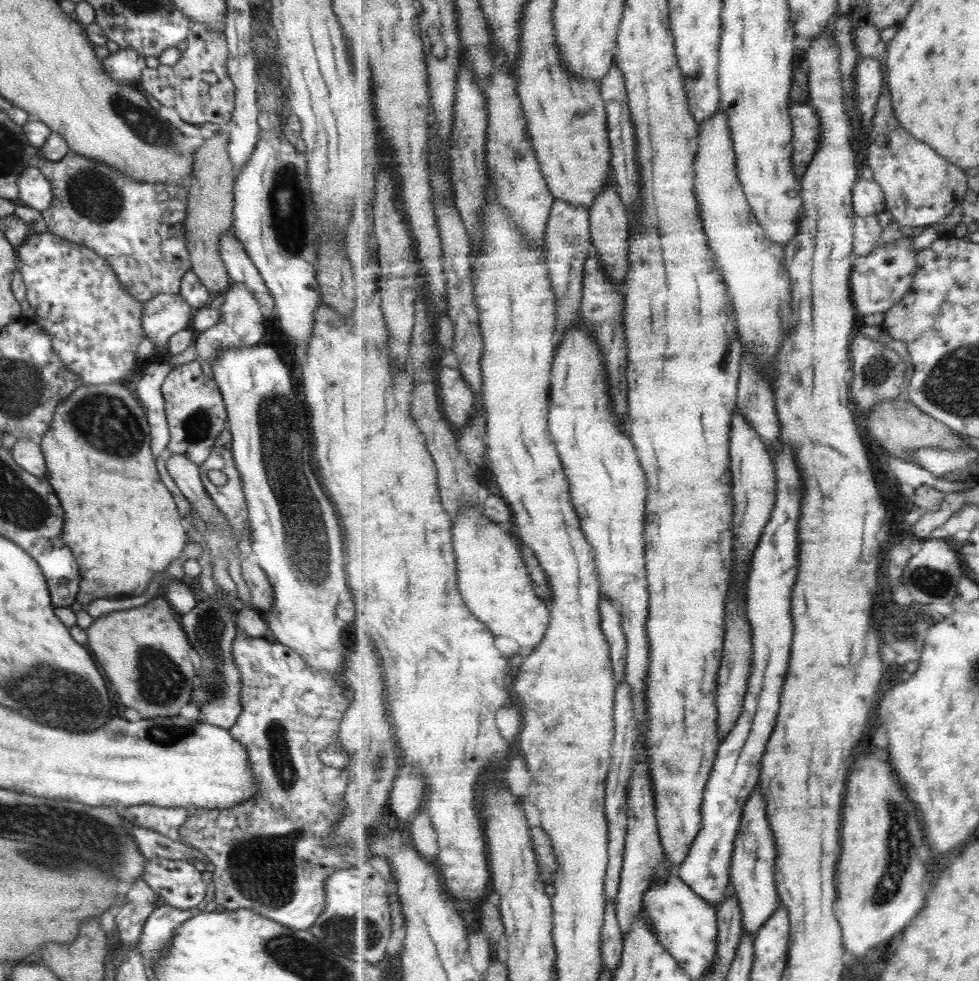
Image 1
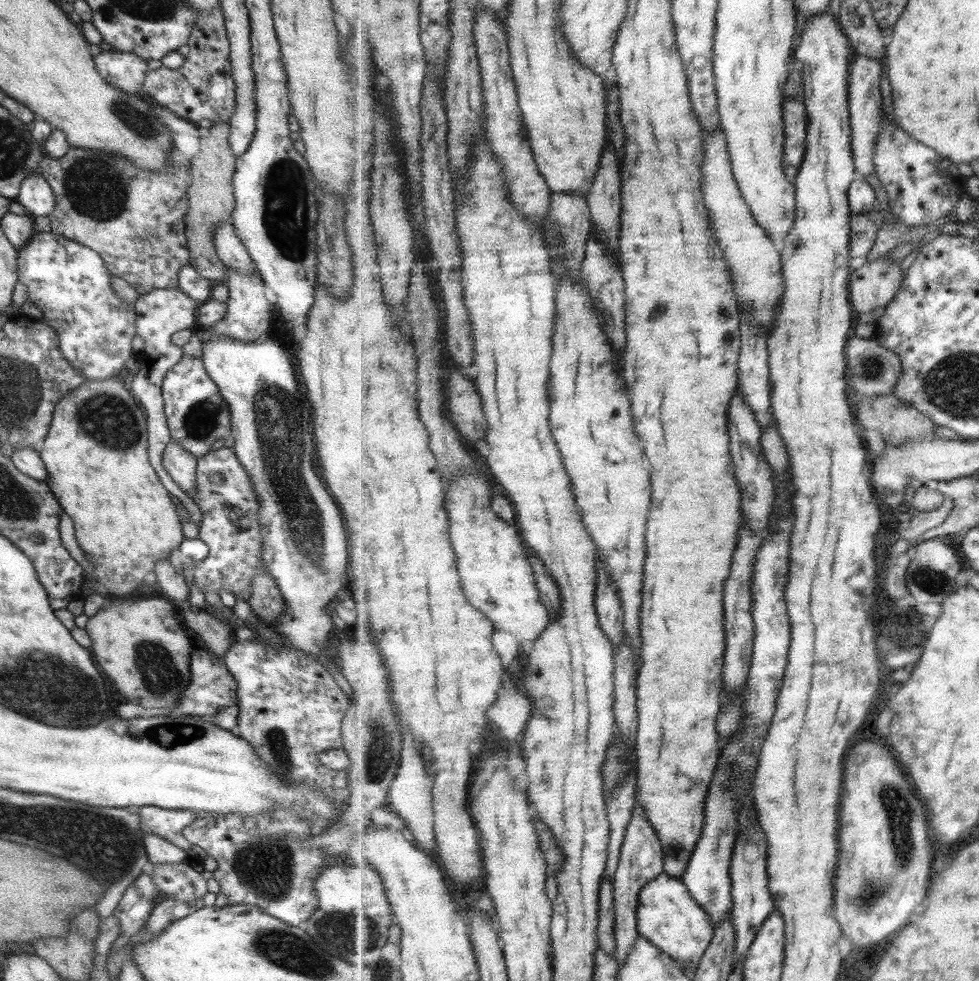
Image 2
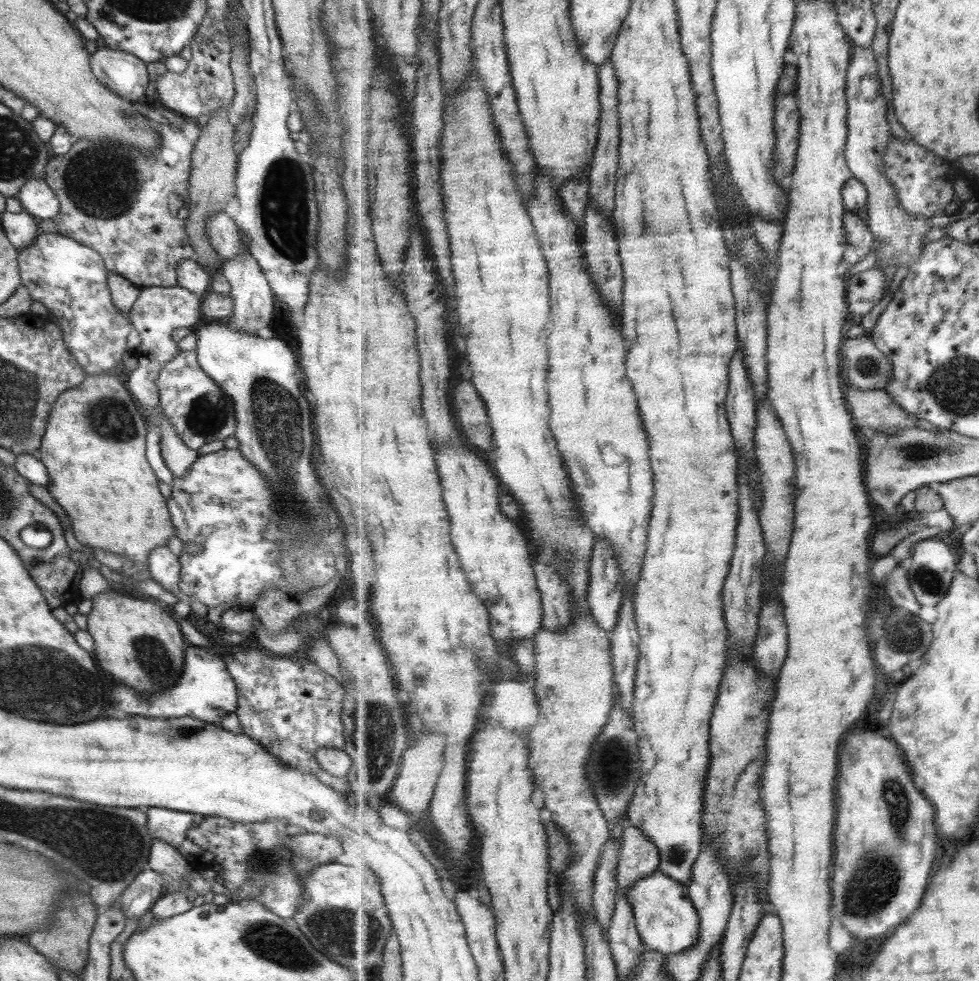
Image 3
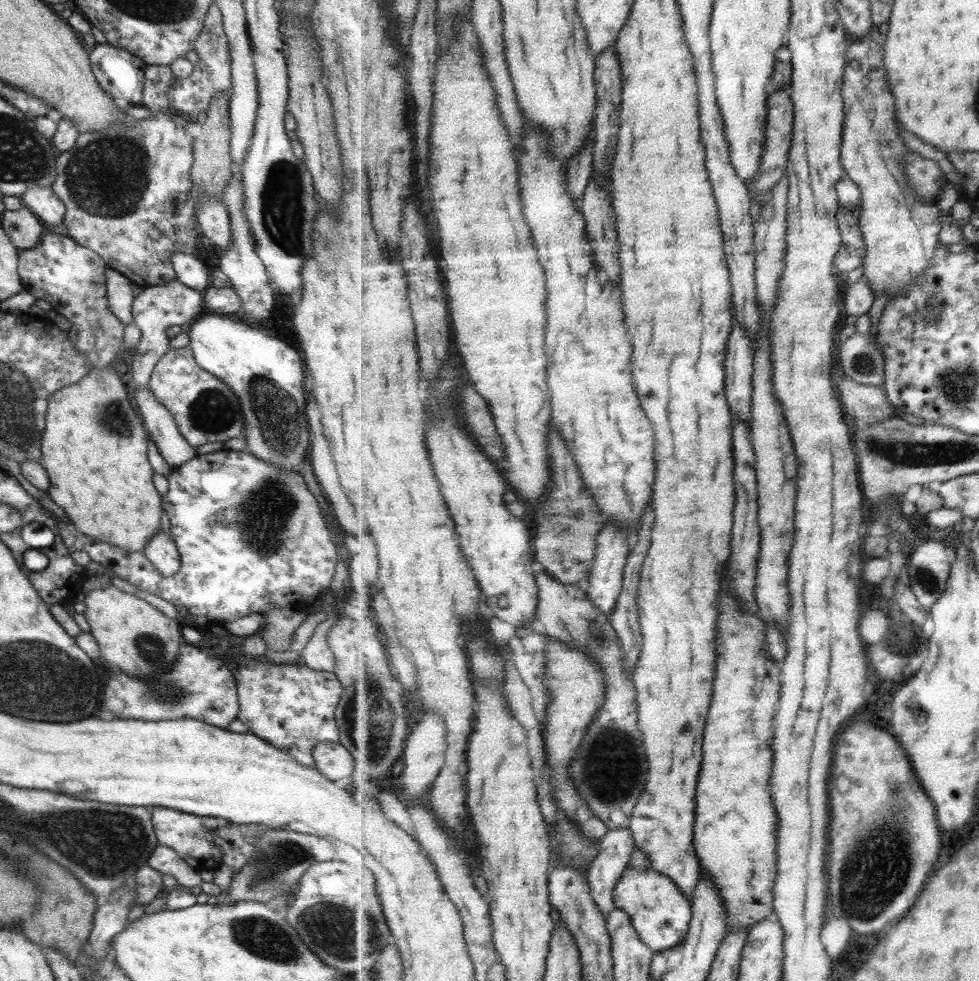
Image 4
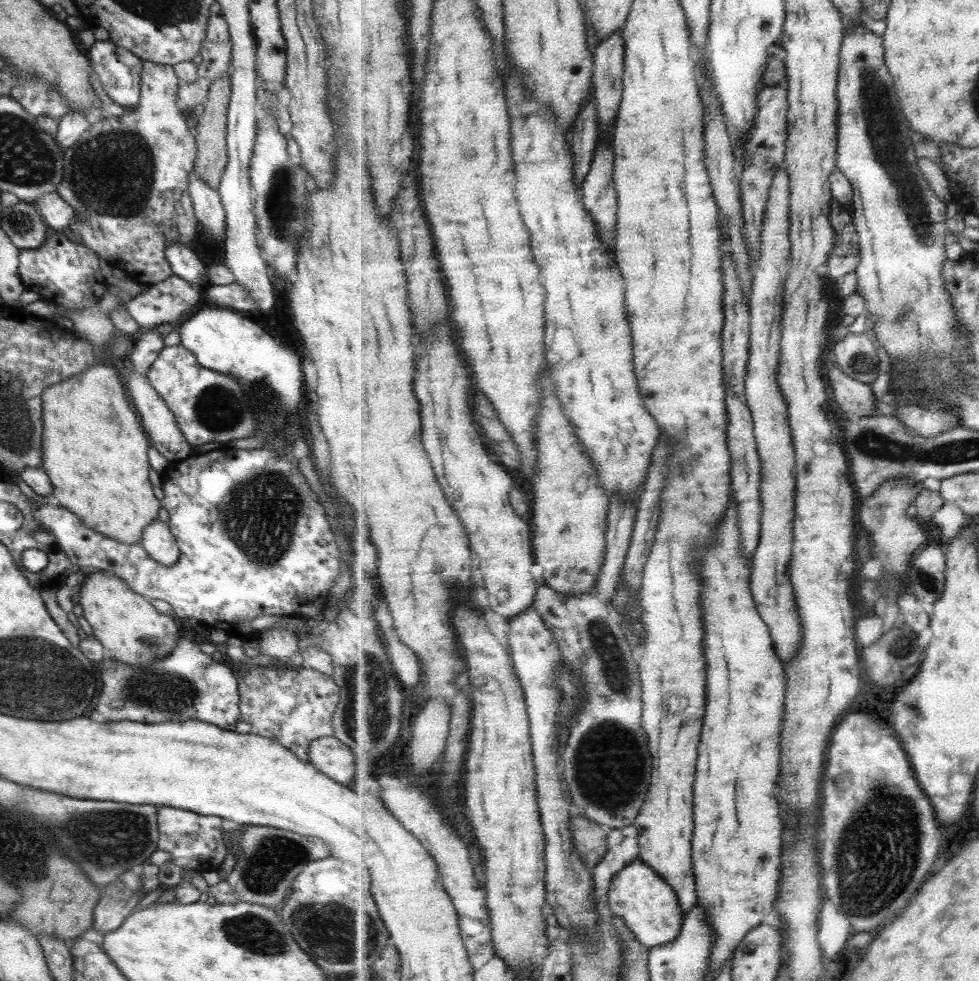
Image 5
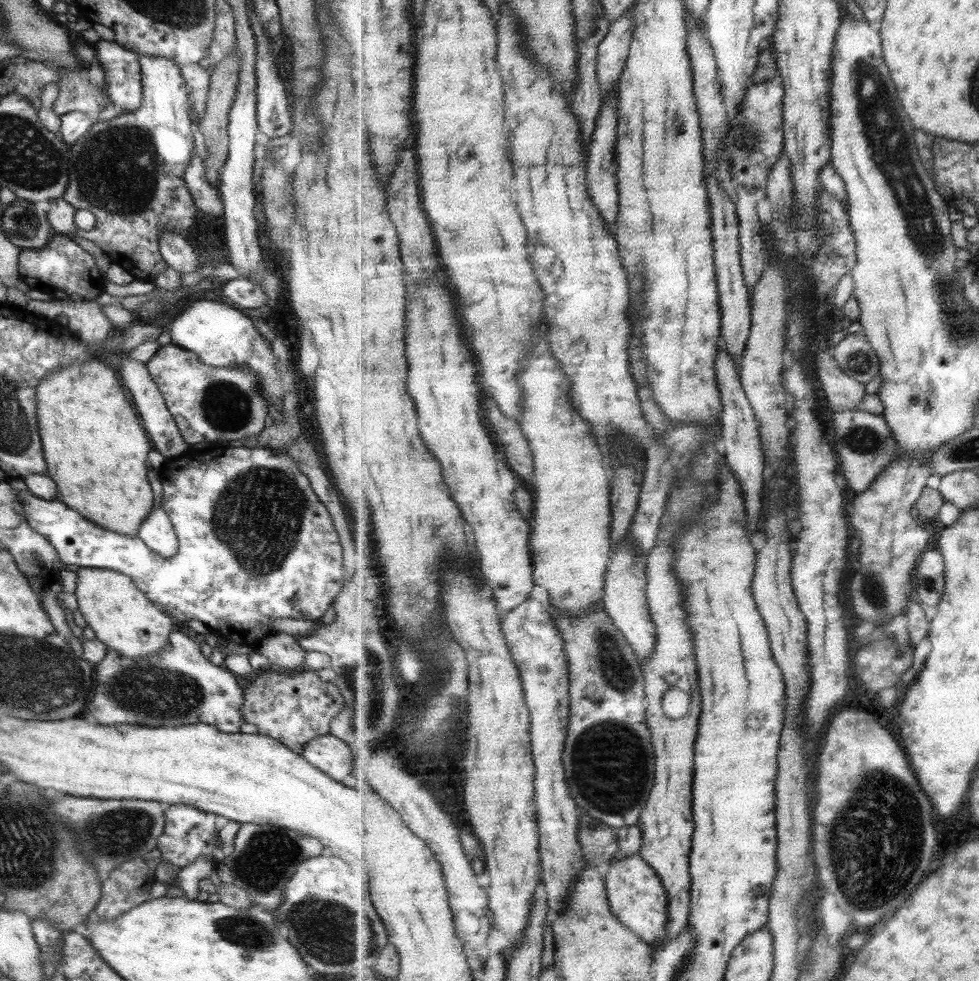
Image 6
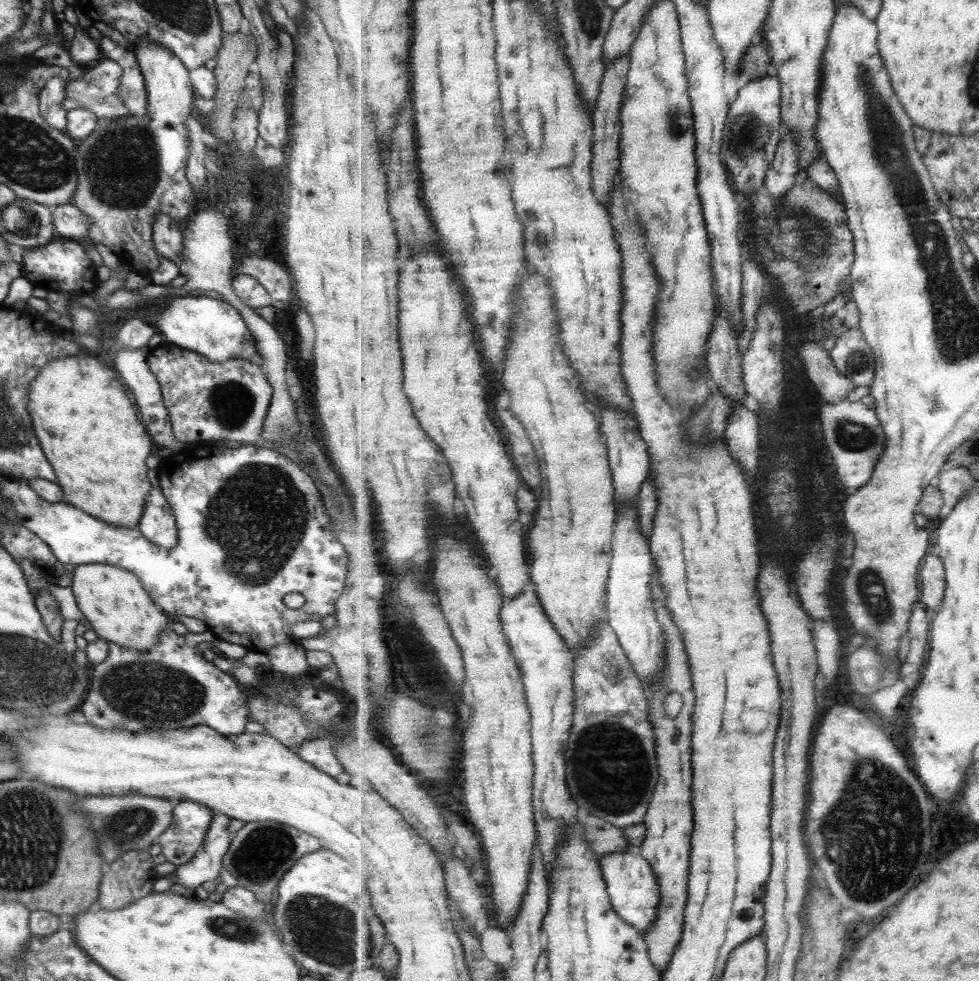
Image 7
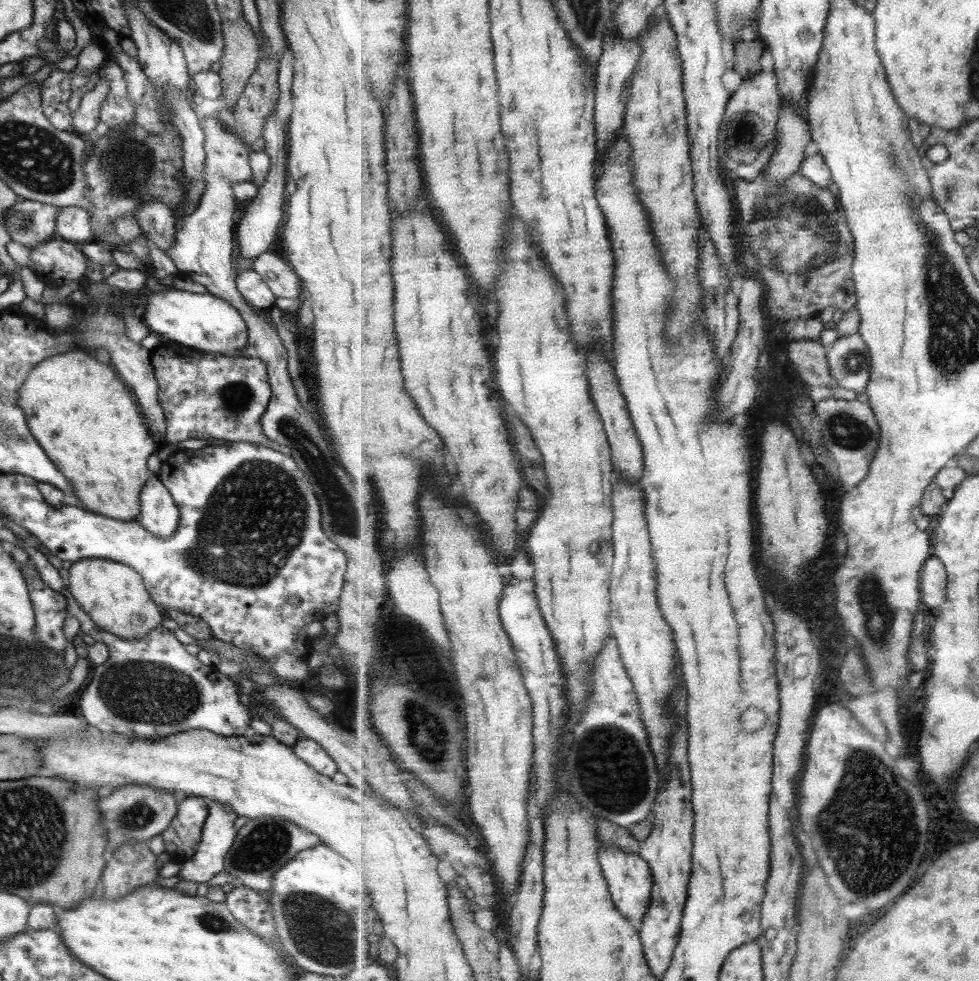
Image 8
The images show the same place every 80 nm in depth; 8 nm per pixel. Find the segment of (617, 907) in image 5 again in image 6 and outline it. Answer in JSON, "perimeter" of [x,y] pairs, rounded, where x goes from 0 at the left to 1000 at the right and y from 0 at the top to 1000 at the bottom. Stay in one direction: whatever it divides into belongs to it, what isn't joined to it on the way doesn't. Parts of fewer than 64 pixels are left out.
{"perimeter":[[[653,872],[629,877],[616,892],[624,928],[637,943],[665,962],[678,955],[682,943],[682,911],[670,887]]]}

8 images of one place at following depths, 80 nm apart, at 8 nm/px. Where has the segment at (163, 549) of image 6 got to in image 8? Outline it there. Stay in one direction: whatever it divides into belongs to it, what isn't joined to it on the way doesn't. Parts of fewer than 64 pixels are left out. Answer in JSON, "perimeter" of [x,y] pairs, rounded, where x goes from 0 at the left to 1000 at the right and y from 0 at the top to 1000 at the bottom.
{"perimeter":[[[150,481],[150,493],[141,504],[142,526],[140,530],[154,544],[171,548],[182,533],[182,516],[178,513],[170,495],[159,483]]]}

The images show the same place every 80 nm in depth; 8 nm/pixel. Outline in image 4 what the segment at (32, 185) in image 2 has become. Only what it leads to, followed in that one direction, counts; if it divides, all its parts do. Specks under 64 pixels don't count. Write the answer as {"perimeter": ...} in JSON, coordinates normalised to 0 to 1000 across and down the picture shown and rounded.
{"perimeter":[[[30,192],[20,200],[20,207],[28,211],[45,231],[62,228],[66,220],[67,212],[51,192]]]}

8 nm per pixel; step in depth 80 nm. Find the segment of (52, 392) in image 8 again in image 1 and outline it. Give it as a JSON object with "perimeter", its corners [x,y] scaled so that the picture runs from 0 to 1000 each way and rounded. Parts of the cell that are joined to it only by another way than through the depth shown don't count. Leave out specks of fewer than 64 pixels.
{"perimeter":[[[83,389],[55,416],[48,440],[39,448],[45,474],[52,477],[44,487],[54,495],[66,524],[66,538],[61,549],[81,575],[82,592],[78,614],[85,619],[97,610],[122,612],[135,609],[140,612],[155,604],[164,604],[163,600],[157,598],[157,585],[166,584],[177,570],[184,569],[184,563],[193,550],[190,535],[183,528],[175,504],[158,479],[152,461],[153,438],[147,418],[134,402],[133,396],[126,393],[122,389]]]}

